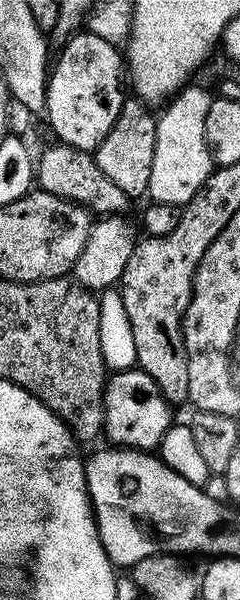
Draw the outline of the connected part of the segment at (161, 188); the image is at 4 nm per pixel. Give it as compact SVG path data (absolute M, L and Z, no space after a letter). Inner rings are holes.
M184 86L175 92L166 104L167 108L158 112L157 141L153 149L153 169L149 172L149 189L147 195L157 203L188 203L205 185L211 176L213 160L211 148L205 137L205 117L209 117L209 105L212 92L203 87Z

